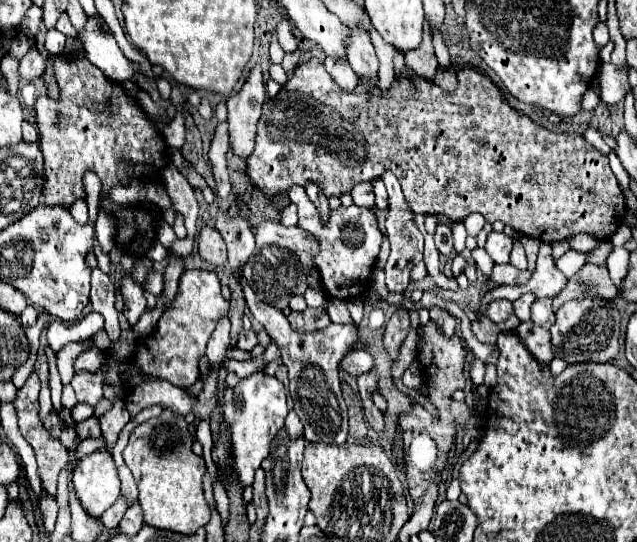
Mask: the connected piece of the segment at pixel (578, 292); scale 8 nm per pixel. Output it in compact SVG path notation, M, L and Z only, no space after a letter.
M587 263L579 273L575 273L569 279L565 289L557 297L553 297L553 311L557 311L563 303L567 303L571 299L583 299L583 297L589 297L595 293L611 299L611 297L615 297L617 289L607 275L607 265Z

